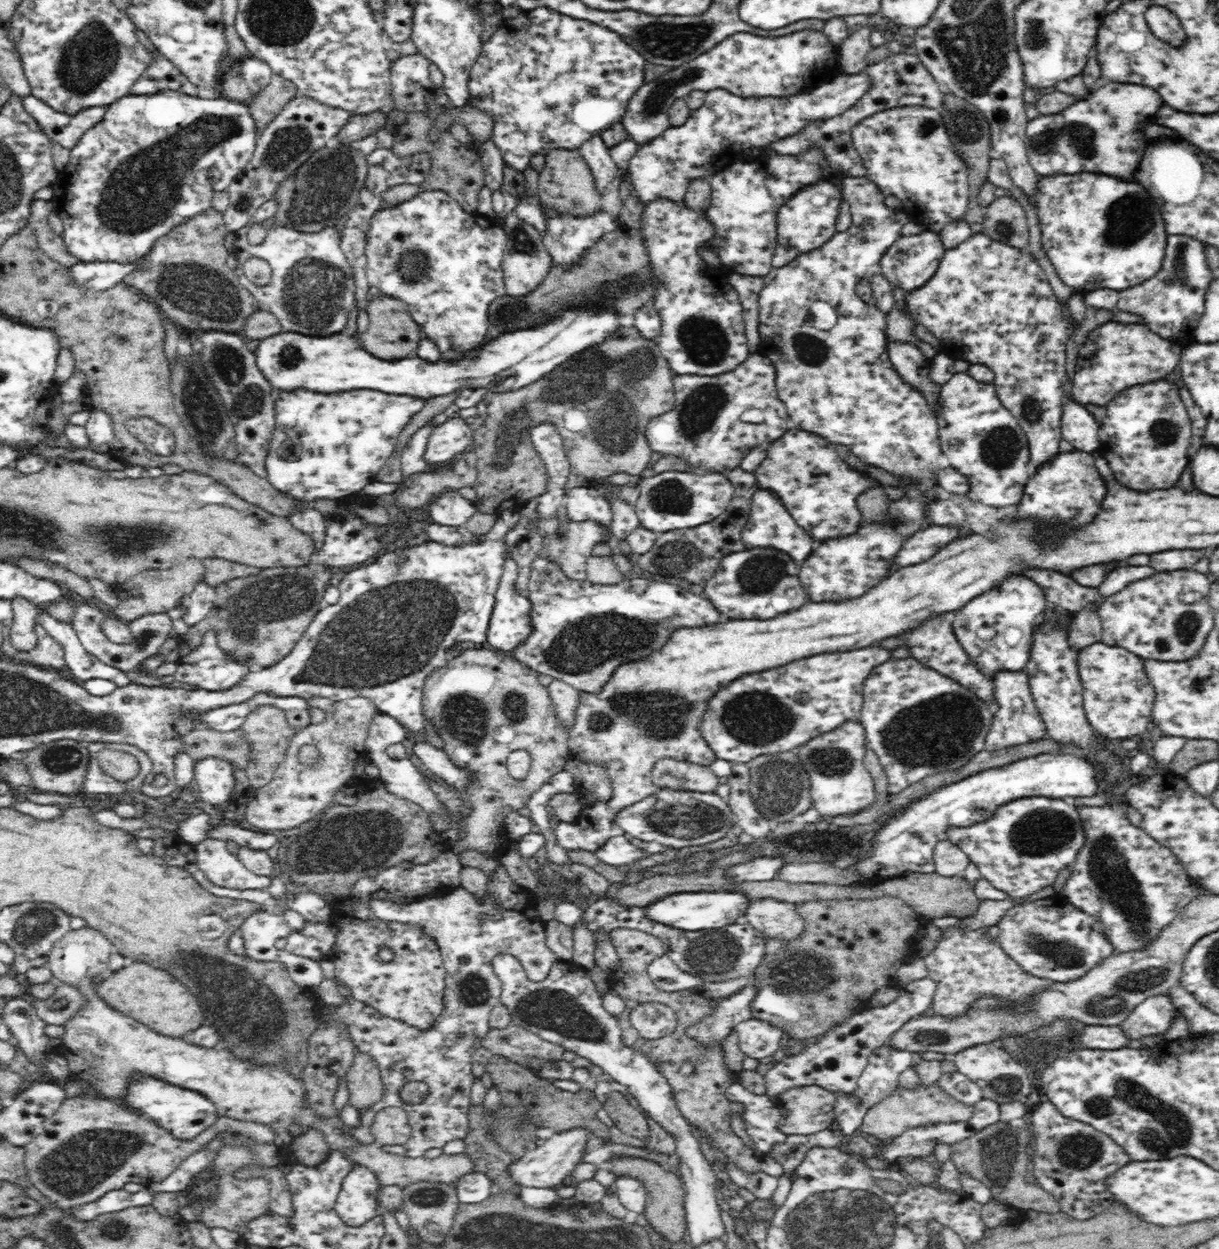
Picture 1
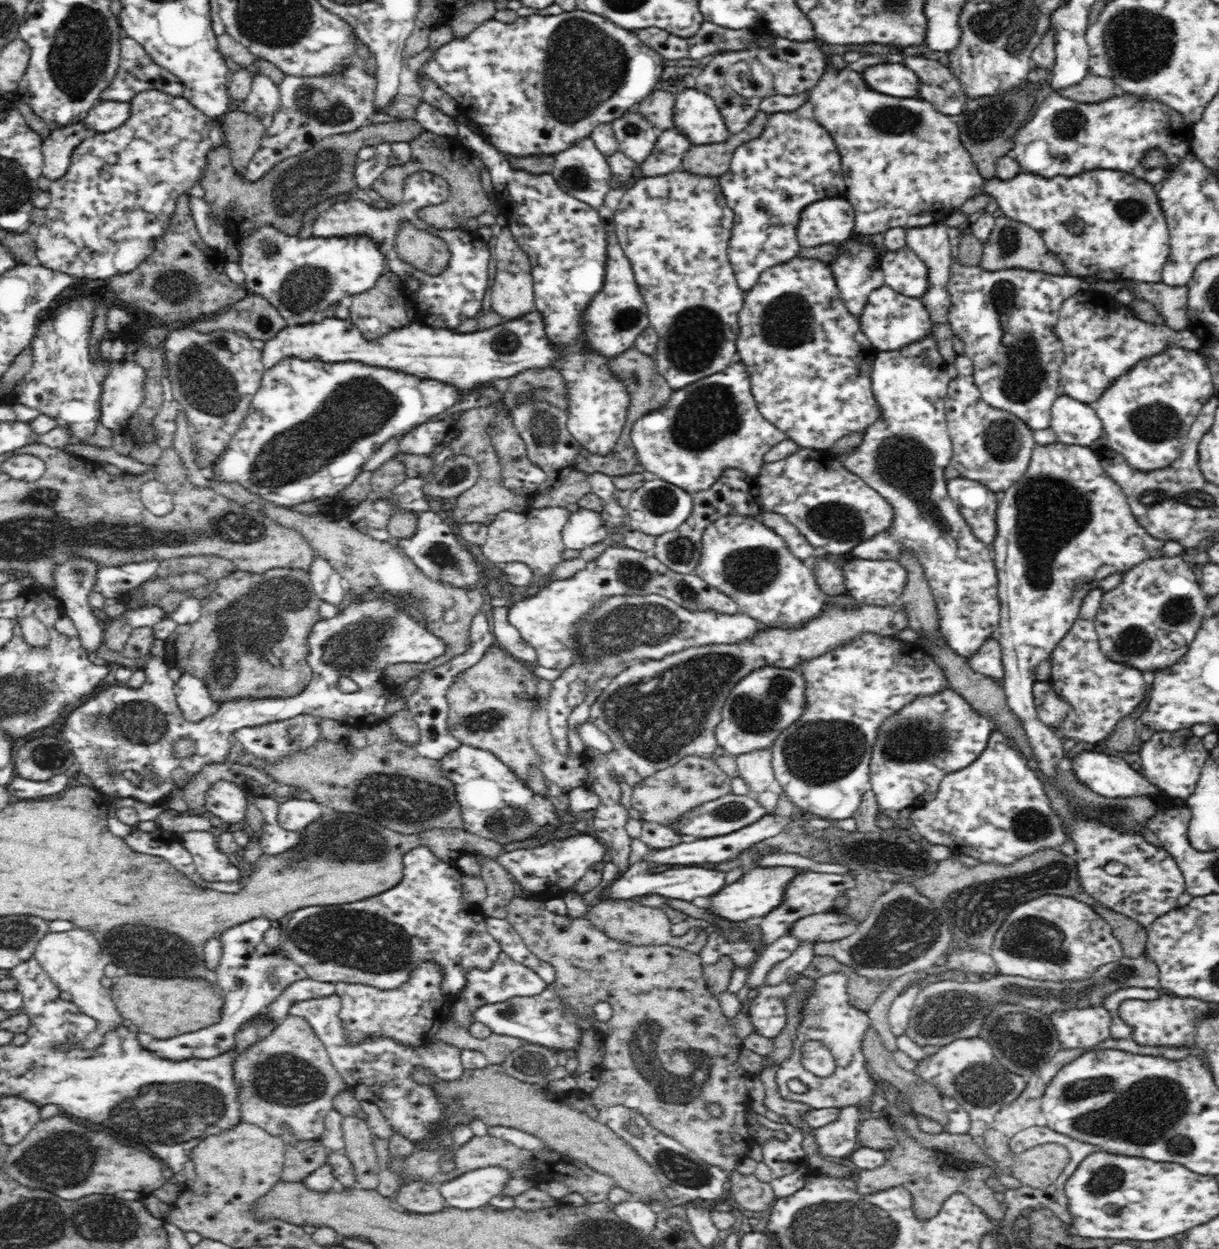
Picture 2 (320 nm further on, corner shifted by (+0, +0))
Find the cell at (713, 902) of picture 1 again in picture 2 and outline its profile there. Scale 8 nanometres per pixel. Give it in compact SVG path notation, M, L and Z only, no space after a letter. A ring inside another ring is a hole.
M754 866L754 870L748 870L734 884L723 887L720 892L713 895L710 898L710 910L718 917L734 921L734 923L748 922L750 920L758 921L759 918L766 916L766 914L784 904L783 900L788 884L796 876L800 876L805 872L802 869L792 868L792 866L762 868Z

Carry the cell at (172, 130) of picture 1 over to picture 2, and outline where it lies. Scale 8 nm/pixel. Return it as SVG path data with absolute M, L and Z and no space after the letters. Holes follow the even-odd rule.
M145 90L139 92L132 100L130 118L118 128L108 132L95 133L91 137L85 138L74 150L71 156L71 164L68 172L58 180L51 181L49 186L50 204L45 208L46 219L38 227L36 236L36 256L33 263L46 267L50 270L64 272L79 279L109 280L116 274L124 274L134 270L147 256L154 250L154 242L166 232L170 225L170 218L174 214L176 200L179 196L186 194L188 188L192 188L198 183L200 176L207 168L206 152L214 146L224 144L224 133L218 127L216 120L210 119L202 111L198 110L187 98L183 96L170 96L159 90Z

